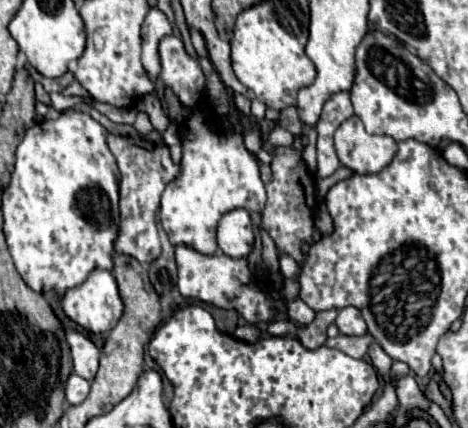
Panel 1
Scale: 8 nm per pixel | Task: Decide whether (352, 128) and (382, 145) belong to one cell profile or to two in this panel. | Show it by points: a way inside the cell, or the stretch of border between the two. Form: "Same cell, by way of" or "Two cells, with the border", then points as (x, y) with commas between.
Same cell, by way of (353, 137)

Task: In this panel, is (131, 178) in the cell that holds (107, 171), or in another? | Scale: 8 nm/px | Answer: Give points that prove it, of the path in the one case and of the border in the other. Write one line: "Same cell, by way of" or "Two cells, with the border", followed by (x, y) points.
Two cells, with the border (109, 134), (107, 143), (116, 159), (121, 174), (119, 187), (120, 234), (118, 234), (118, 239), (115, 243), (115, 249), (119, 253)

